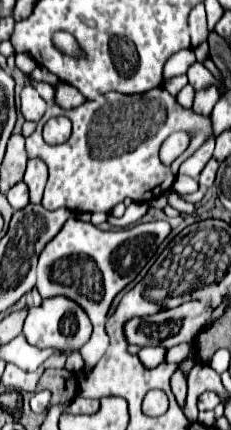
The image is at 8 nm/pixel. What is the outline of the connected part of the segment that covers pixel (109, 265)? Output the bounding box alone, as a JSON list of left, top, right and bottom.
[37,218,171,370]

